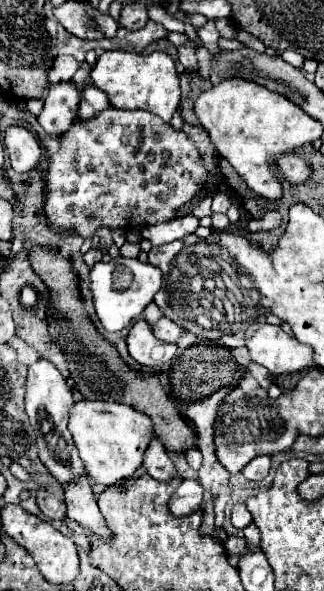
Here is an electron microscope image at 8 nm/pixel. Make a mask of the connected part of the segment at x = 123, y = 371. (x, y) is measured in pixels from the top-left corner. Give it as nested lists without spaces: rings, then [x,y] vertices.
[[[32,245],[26,249],[28,259],[36,275],[44,281],[44,285],[50,291],[50,299],[46,305],[46,319],[48,319],[48,333],[52,341],[62,349],[68,361],[70,377],[76,385],[76,389],[82,393],[84,399],[102,399],[102,401],[118,401],[132,405],[134,409],[146,413],[152,423],[156,437],[162,441],[166,451],[186,451],[188,447],[194,447],[194,431],[188,427],[188,423],[178,413],[174,401],[170,399],[168,391],[168,379],[166,373],[142,373],[126,365],[116,347],[110,345],[94,327],[90,317],[84,311],[84,303],[80,299],[78,291],[78,277],[72,271],[72,265],[68,259],[64,259],[58,249],[54,247],[40,247]]]

